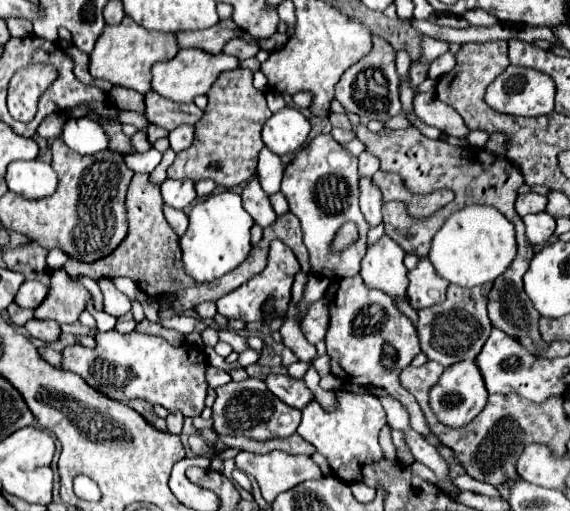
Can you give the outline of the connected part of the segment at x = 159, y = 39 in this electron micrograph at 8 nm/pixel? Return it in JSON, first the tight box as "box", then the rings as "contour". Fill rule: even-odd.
{"box":[89,16,179,94],"contour":[[[129,16],[121,20],[117,26],[105,26],[93,52],[89,54],[89,72],[93,78],[109,80],[113,86],[131,88],[139,94],[147,94],[151,90],[151,66],[155,62],[163,62],[173,58],[179,52],[175,36],[165,32],[149,32],[135,24]]]}

